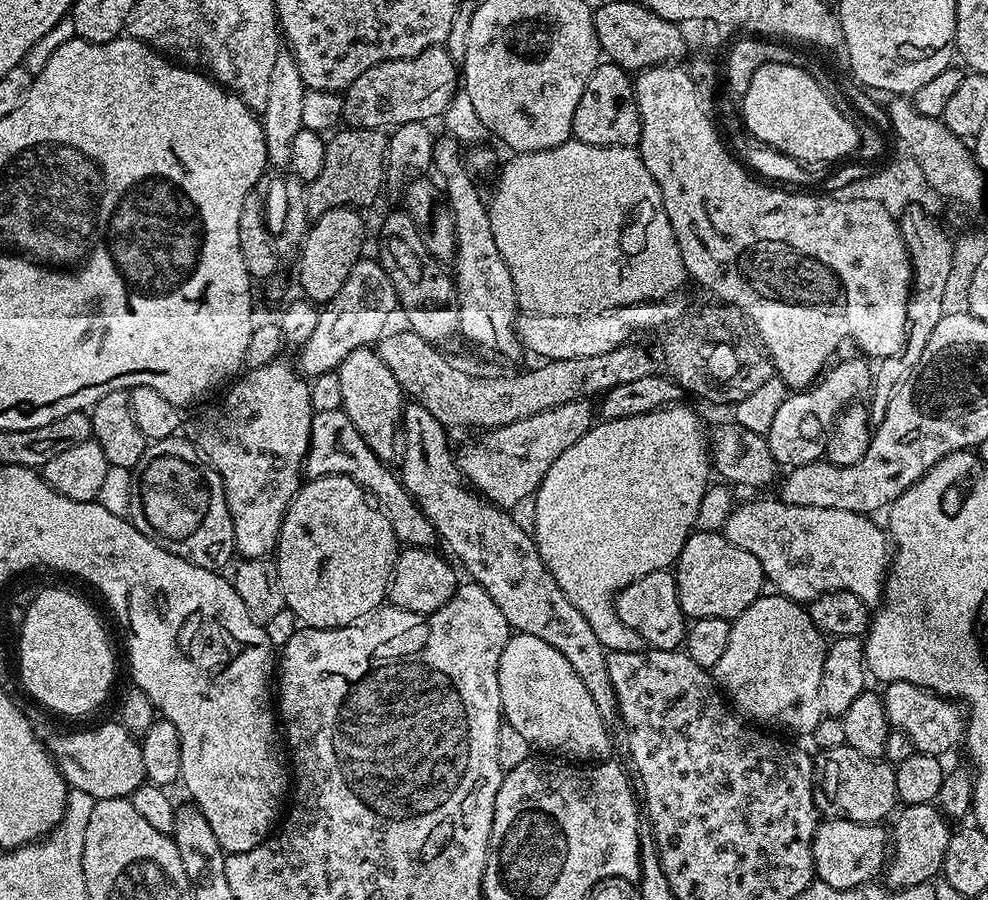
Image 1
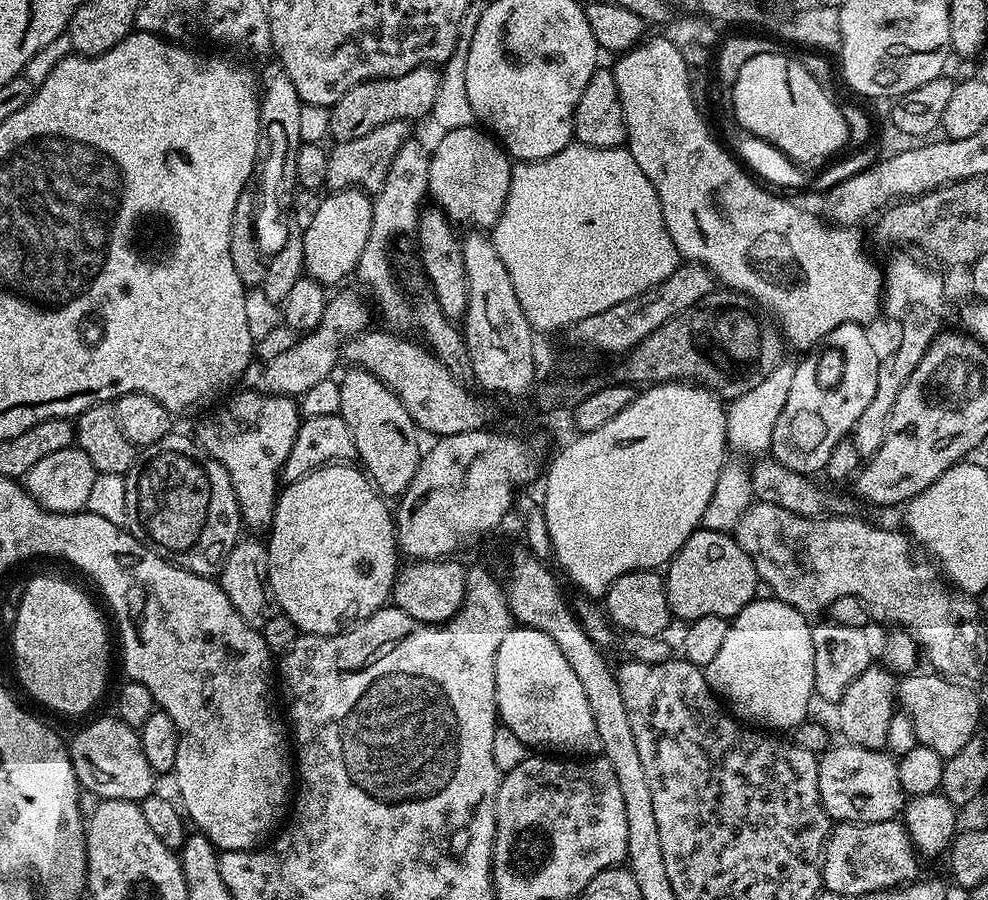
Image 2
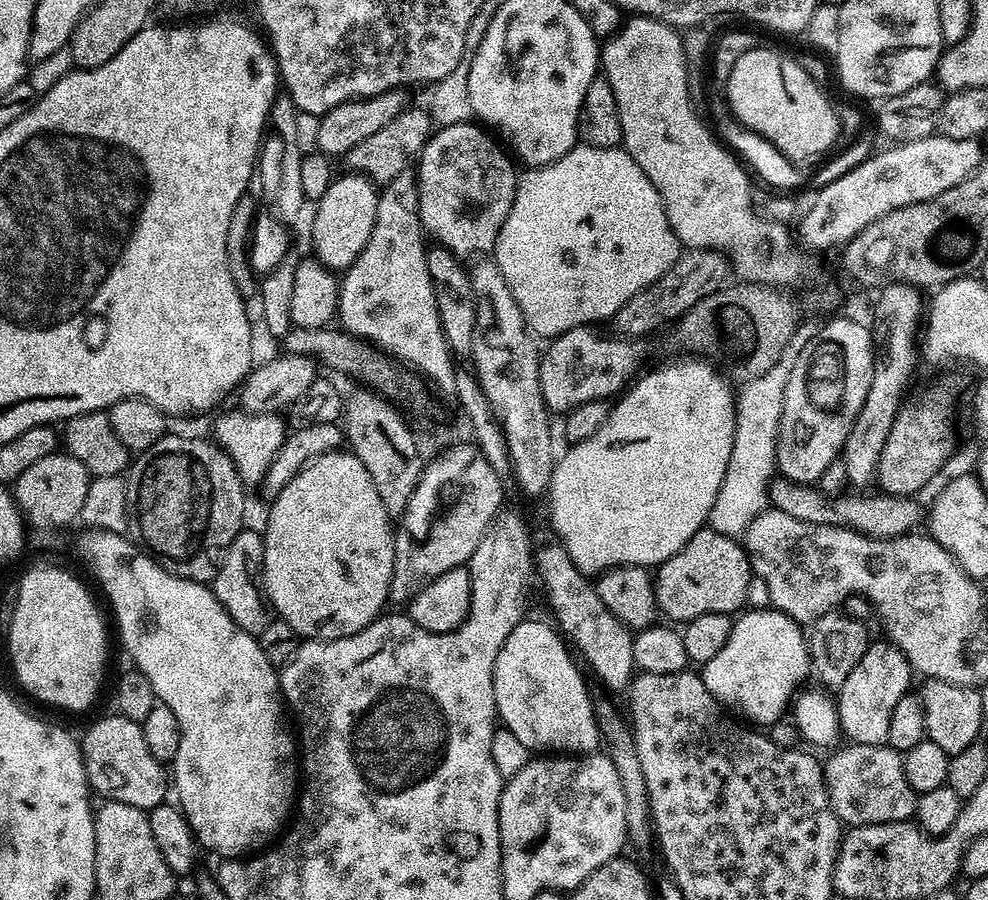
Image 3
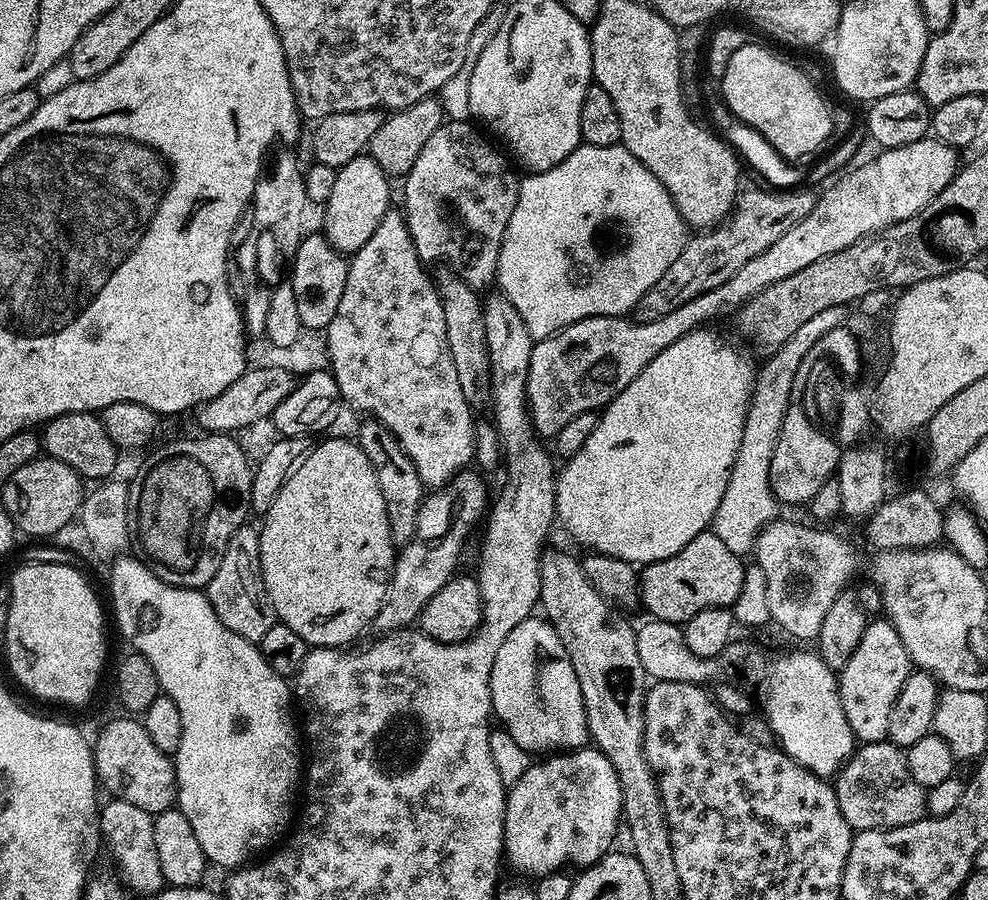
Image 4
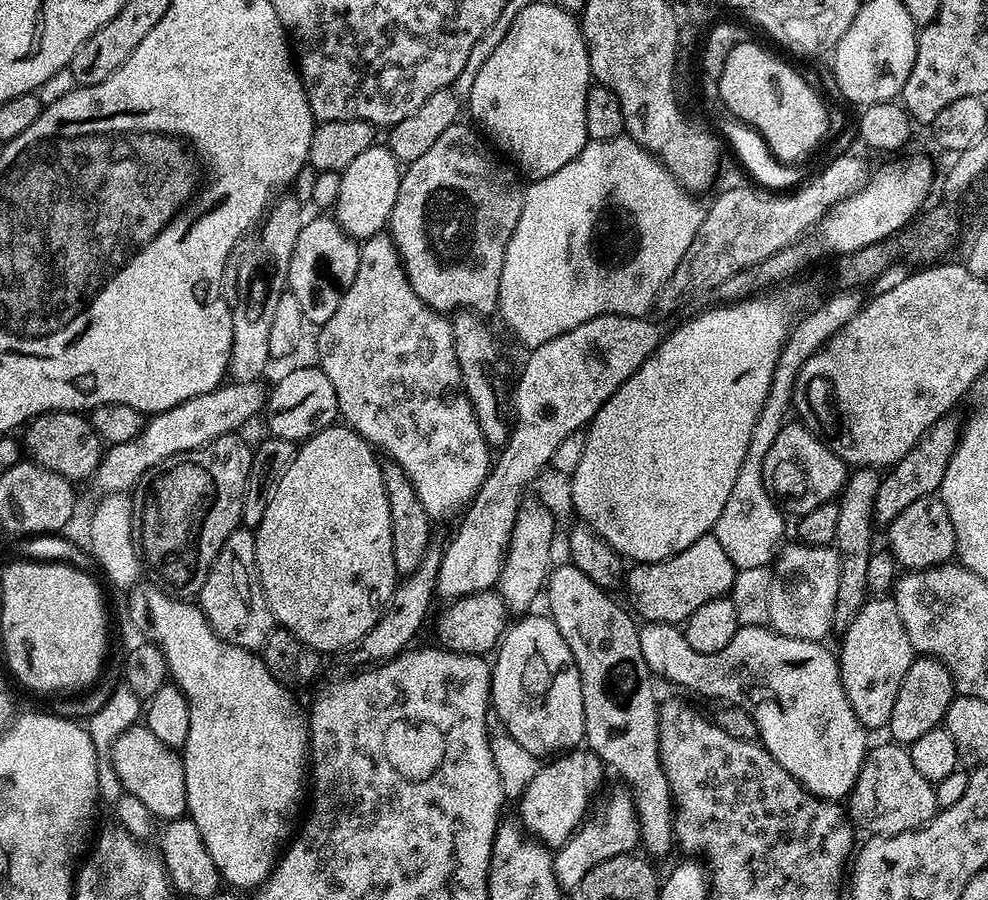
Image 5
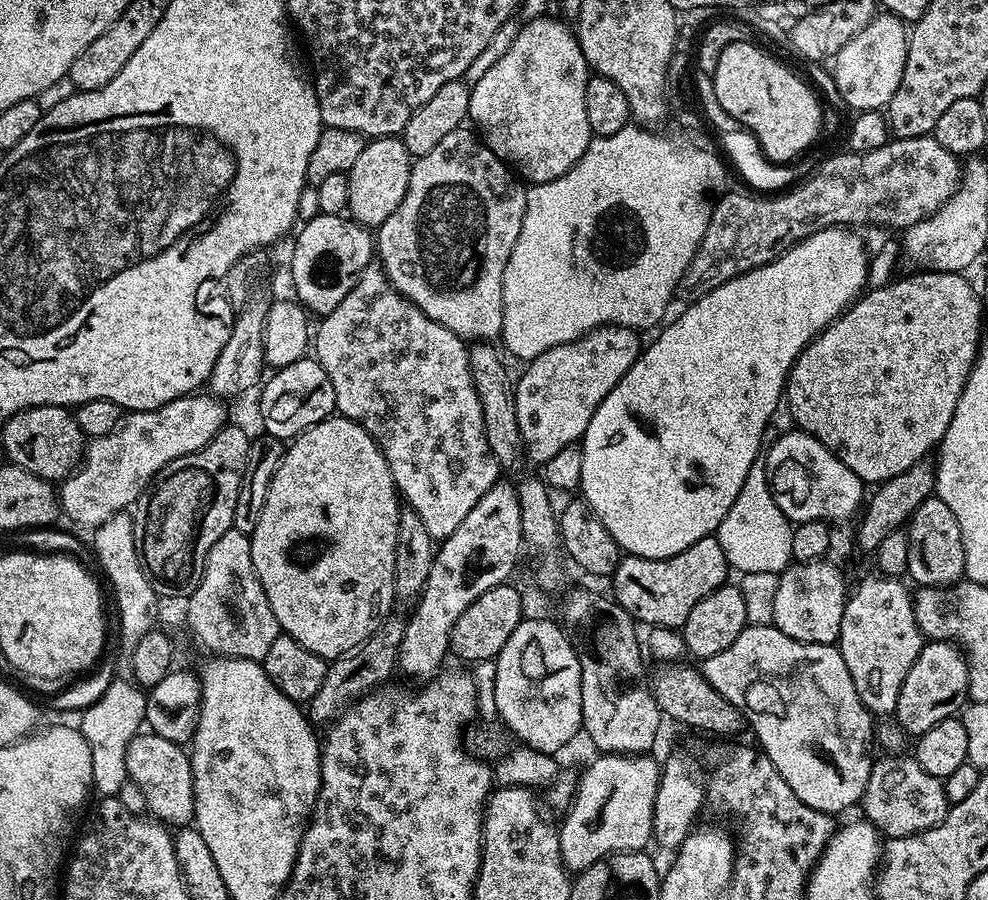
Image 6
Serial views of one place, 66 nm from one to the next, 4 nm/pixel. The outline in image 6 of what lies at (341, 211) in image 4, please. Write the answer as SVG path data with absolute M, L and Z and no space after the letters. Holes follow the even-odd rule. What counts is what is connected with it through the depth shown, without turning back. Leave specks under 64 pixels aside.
M382 136L372 138L365 143L364 148L358 154L358 162L354 162L354 166L348 173L348 207L351 219L364 225L369 230L379 229L382 222L386 222L386 218L390 218L390 214L394 214L394 210L398 210L398 206L402 202L402 198L406 194L406 186L410 182L410 174L412 173L412 160L408 155L403 139L395 136Z

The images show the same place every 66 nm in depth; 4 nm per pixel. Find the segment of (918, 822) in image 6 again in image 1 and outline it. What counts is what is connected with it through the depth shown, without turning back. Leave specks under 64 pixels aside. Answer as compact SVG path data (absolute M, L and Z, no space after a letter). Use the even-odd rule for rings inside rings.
M847 744L817 751L812 765L812 793L821 817L879 824L893 815L898 804L896 769L884 760L862 758L858 750Z

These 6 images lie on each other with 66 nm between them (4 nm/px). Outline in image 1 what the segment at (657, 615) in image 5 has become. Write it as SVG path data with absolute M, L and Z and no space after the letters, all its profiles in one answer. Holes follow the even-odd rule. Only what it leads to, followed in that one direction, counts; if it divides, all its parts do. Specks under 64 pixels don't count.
M699 530L686 538L674 565L674 575L680 609L692 620L735 620L758 599L759 587L765 582L764 571L754 554L746 554L746 550L734 546L720 532Z

